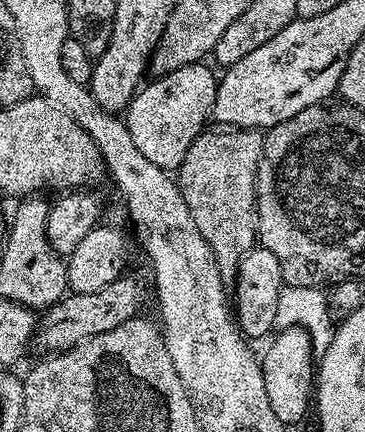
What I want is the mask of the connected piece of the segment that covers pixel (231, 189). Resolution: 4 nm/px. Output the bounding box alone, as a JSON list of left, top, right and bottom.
[176,129,263,277]

